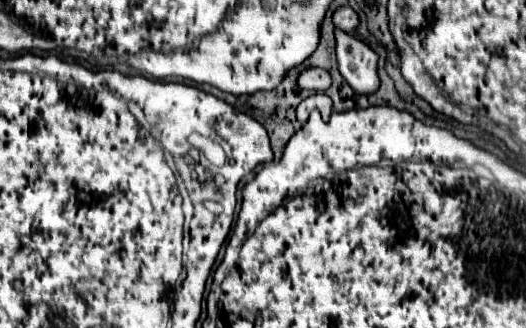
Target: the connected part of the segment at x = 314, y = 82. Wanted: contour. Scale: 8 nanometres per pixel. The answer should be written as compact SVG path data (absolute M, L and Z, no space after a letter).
M307 68L299 74L299 88L315 90L315 92L325 92L331 84L331 76L323 68Z

